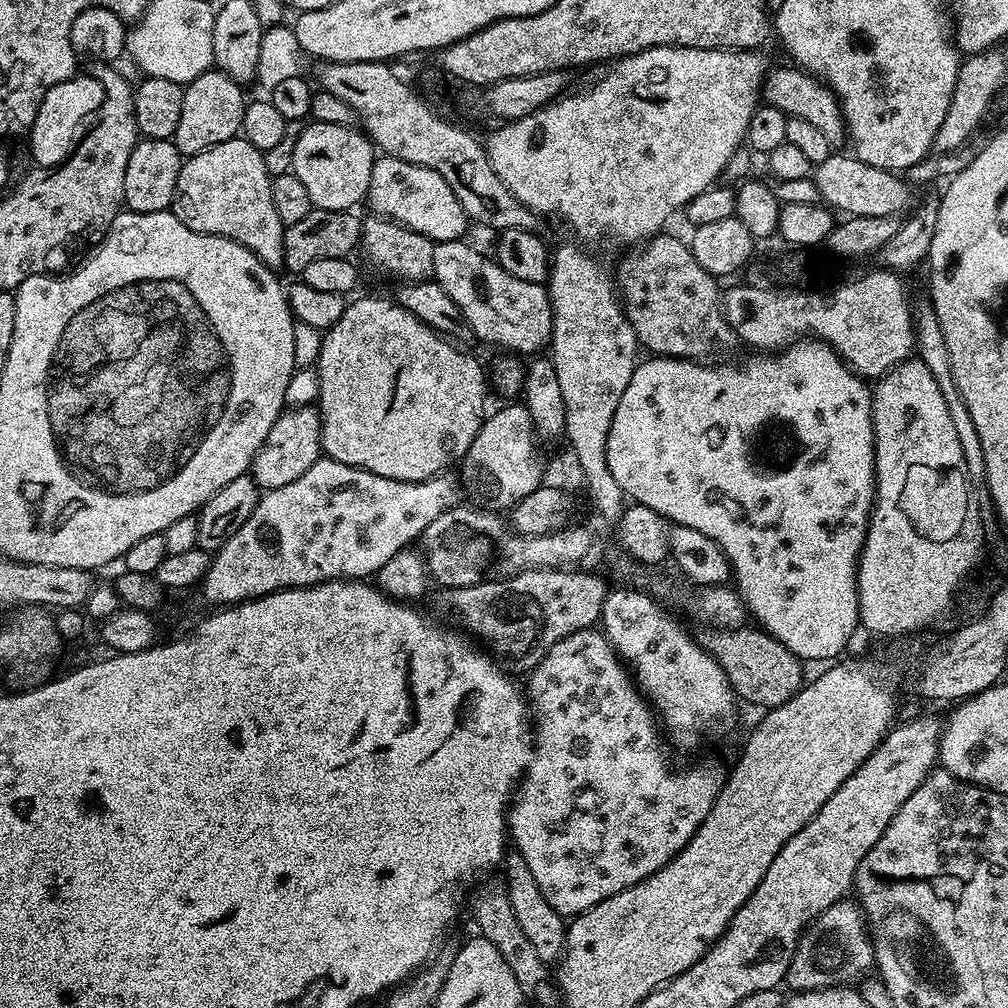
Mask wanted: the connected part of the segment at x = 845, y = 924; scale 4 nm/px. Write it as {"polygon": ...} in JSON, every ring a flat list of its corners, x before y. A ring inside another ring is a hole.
{"polygon":[[845,898,836,904,831,904,824,912,813,916,801,932,800,940,790,958,786,984,796,992,838,988,841,987,842,981,851,981,848,980,851,976,867,977,873,968,872,941,868,938,868,929,863,915,851,899]]}

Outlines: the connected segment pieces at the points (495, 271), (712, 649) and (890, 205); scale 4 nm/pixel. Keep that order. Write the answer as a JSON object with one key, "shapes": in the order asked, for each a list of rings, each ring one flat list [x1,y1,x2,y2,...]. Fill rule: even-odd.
{"shapes":[[[465,239,435,243,433,279,462,310,463,318,471,326,477,341,480,339,522,356,539,353,551,343,553,310,547,287,515,278,495,259,484,256]],[[756,626,748,627,704,630,708,632,699,633,700,646,722,666,733,692,741,701,749,700,760,710,777,708,791,700,805,683,806,675,800,669,802,661,767,632]],[[833,154,826,158,826,162,815,165,814,181,821,201,837,213,846,212,842,214,849,217,897,215,903,213,903,208,912,200,913,189,907,180,895,171,870,166,851,154]]]}

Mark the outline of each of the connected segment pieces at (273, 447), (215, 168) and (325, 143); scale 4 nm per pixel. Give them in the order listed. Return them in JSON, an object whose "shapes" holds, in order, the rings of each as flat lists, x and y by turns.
{"shapes":[[[315,407,288,408,281,412,280,417,270,426,270,434,262,442,252,460,250,475,262,490,287,486,294,478,302,478,314,462,321,459,320,446,320,413]],[[233,138,187,157,180,165,176,197,172,199,171,211,176,213,176,217,190,231,200,232,204,236,221,236,233,240,246,246,246,250,253,252,268,268,273,270,284,268,286,225,282,222,282,218,278,218,278,210,274,210,272,176,266,170,264,153,259,152,250,141]],[[315,122,305,123,301,127,300,137,294,146,292,172,301,180,302,186,306,186,315,207,347,212,367,197,372,164,378,156,367,135,356,131,355,127]]]}

